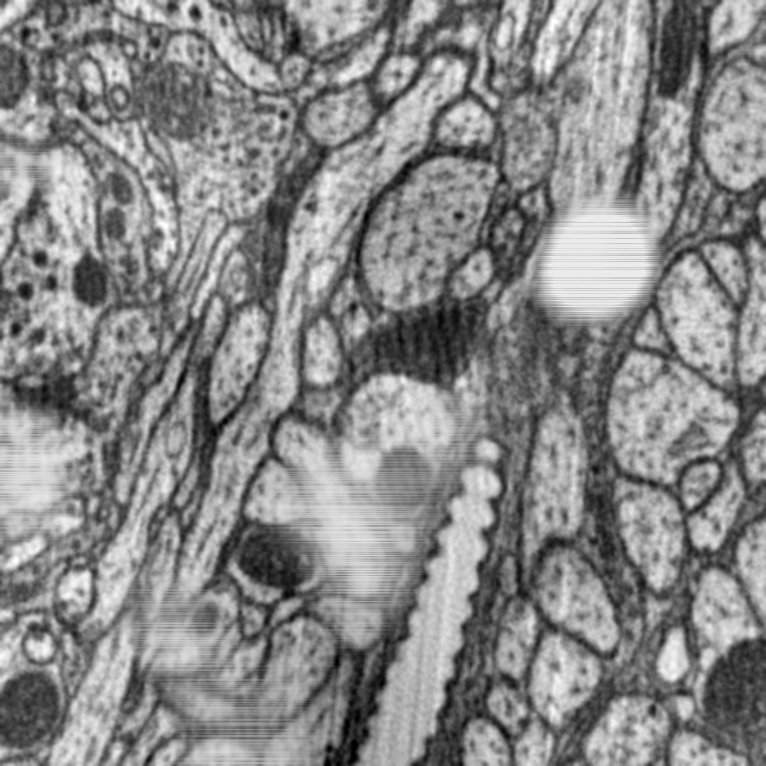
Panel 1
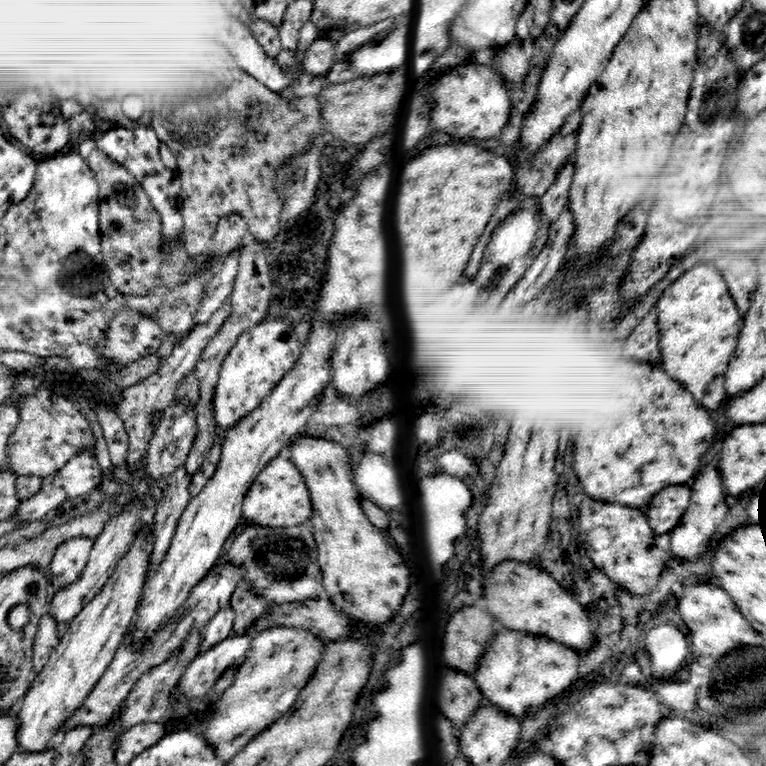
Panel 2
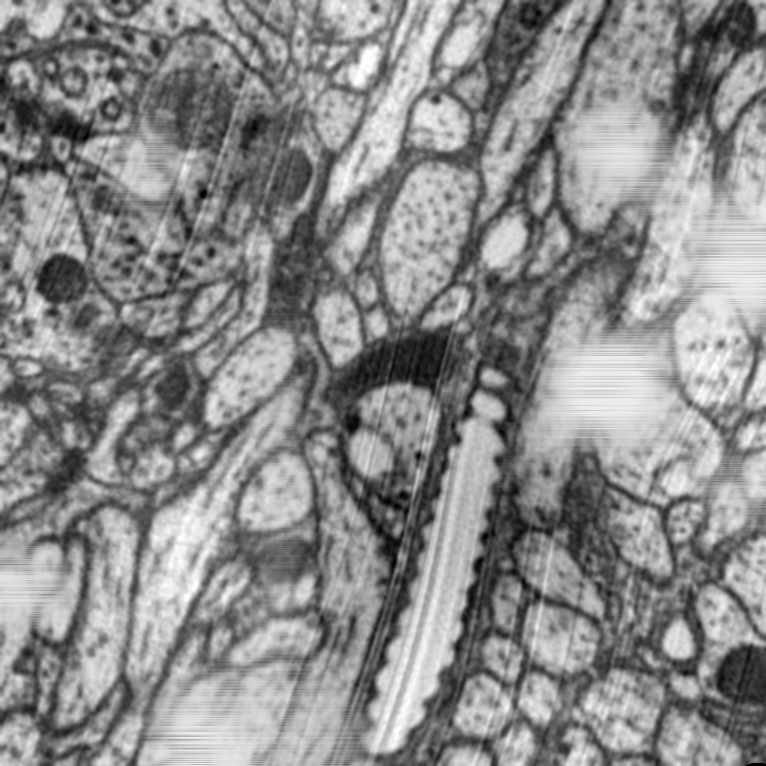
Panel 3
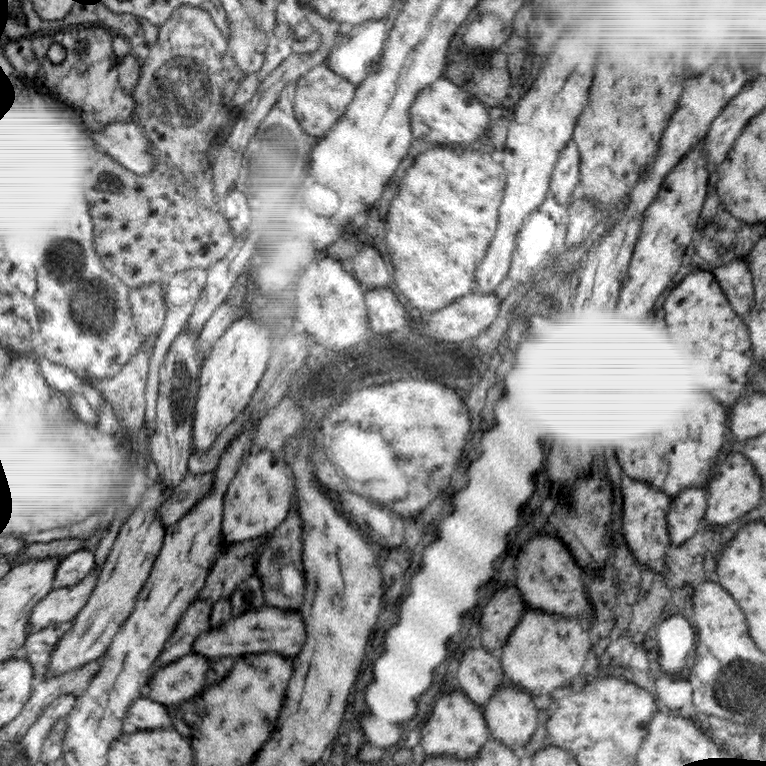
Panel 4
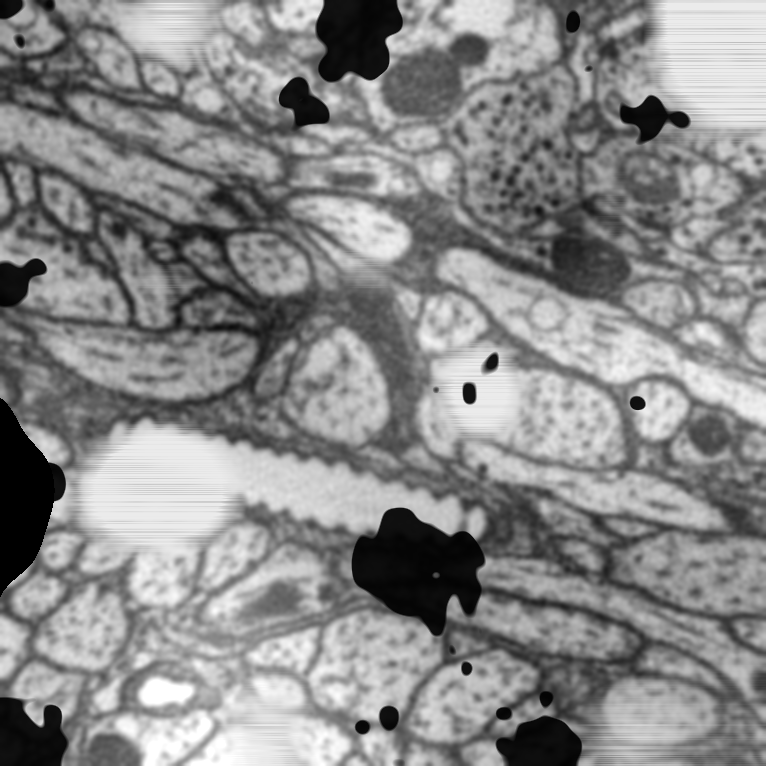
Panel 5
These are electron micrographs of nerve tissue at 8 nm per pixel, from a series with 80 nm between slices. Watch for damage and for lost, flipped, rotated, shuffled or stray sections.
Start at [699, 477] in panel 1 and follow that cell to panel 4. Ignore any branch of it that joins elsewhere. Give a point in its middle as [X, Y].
[686, 515]

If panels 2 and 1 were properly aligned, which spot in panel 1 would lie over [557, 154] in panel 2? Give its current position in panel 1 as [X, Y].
[539, 146]

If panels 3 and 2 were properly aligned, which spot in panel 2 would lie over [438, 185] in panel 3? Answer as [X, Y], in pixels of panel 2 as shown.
[448, 170]

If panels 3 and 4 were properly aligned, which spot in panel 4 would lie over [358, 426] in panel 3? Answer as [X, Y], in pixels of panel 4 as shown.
[348, 425]

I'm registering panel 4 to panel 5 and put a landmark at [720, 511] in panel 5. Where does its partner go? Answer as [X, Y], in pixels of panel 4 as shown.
[561, 68]

